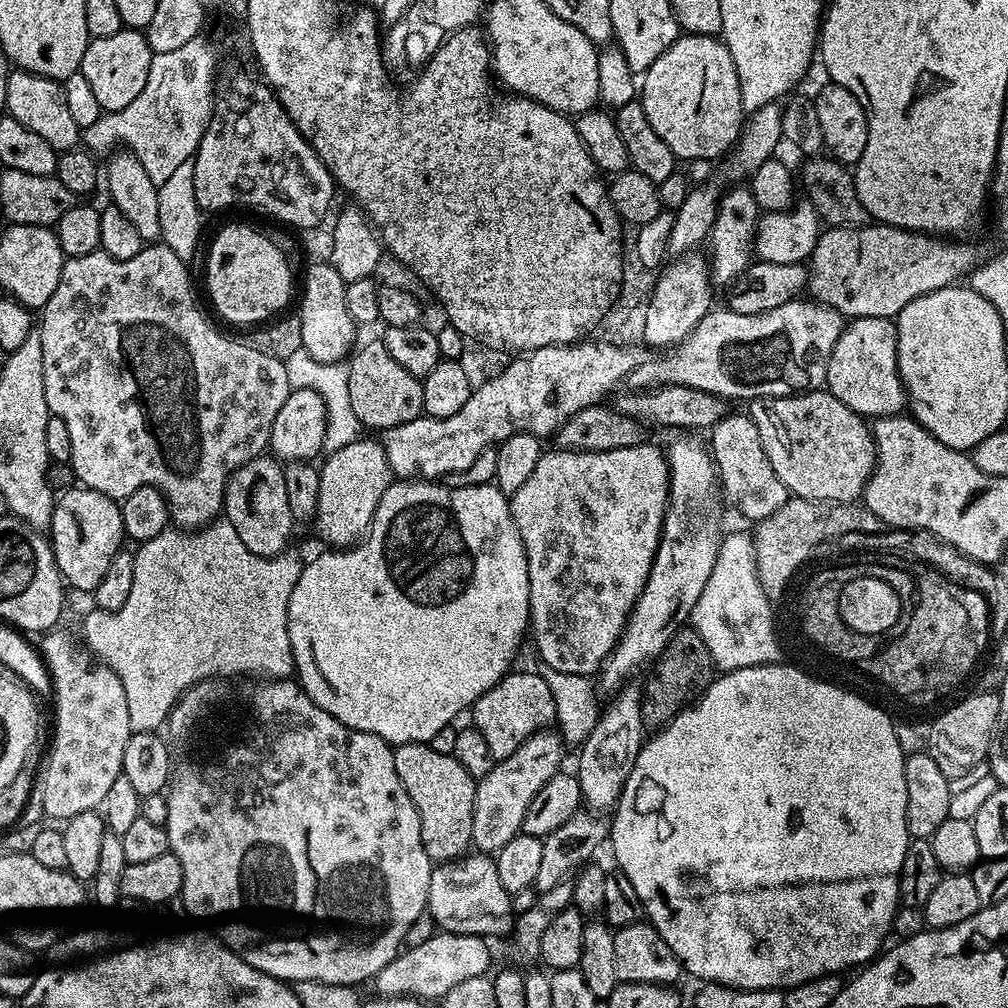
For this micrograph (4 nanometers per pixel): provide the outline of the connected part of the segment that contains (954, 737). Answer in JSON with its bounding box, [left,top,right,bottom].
[926,694,1000,780]

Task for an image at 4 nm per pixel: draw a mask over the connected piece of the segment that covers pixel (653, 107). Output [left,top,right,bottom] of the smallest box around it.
[638,36,746,162]

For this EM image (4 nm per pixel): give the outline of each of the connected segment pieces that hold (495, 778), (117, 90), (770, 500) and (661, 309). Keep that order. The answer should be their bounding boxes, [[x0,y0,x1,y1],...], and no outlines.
[[471,728,566,854],[79,27,153,113],[710,414,790,522],[643,256,714,350]]

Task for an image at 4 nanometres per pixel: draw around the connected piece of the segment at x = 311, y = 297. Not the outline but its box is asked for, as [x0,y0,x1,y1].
[298,262,358,363]

